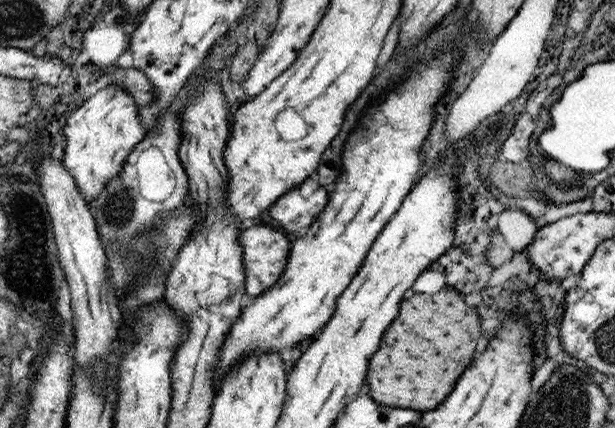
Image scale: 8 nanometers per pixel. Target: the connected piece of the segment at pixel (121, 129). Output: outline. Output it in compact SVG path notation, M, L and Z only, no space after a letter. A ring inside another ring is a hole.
M110 83L98 89L68 117L64 127L64 165L76 178L88 202L100 196L110 179L121 175L129 152L145 138L145 125L138 109L137 101L122 85Z

